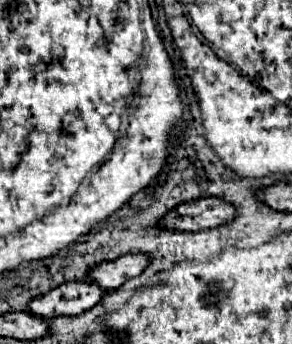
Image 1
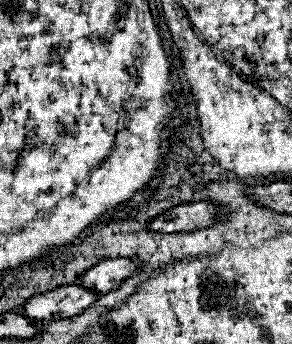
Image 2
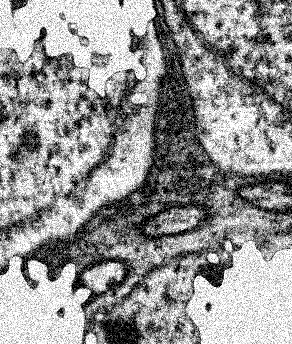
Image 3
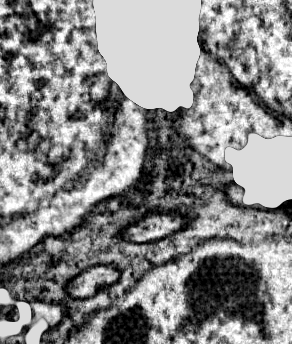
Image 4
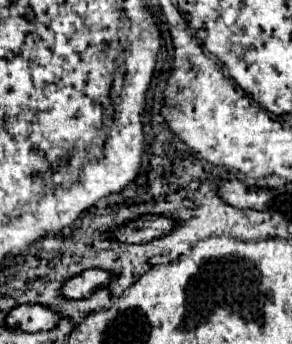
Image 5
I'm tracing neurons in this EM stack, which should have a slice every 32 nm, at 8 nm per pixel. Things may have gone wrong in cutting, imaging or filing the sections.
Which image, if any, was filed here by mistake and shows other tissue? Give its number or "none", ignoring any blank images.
none

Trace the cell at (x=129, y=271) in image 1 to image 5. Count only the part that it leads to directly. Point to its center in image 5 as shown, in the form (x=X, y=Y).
(x=82, y=287)

